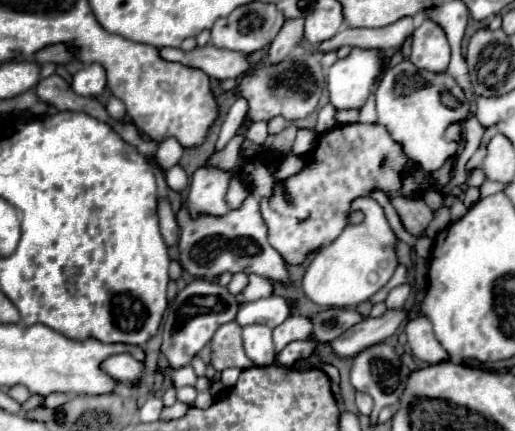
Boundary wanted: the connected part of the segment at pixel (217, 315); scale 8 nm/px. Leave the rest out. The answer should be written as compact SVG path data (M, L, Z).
M210 281L198 283L198 287L184 287L164 315L160 353L168 359L170 369L190 365L192 357L212 339L216 329L236 317L236 297L226 287L214 287Z

